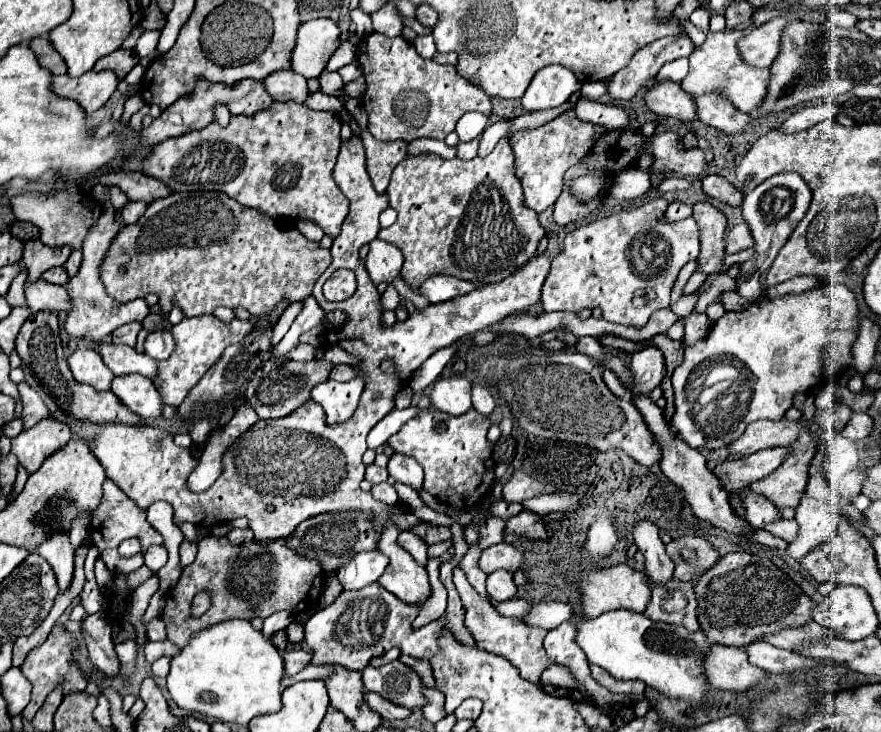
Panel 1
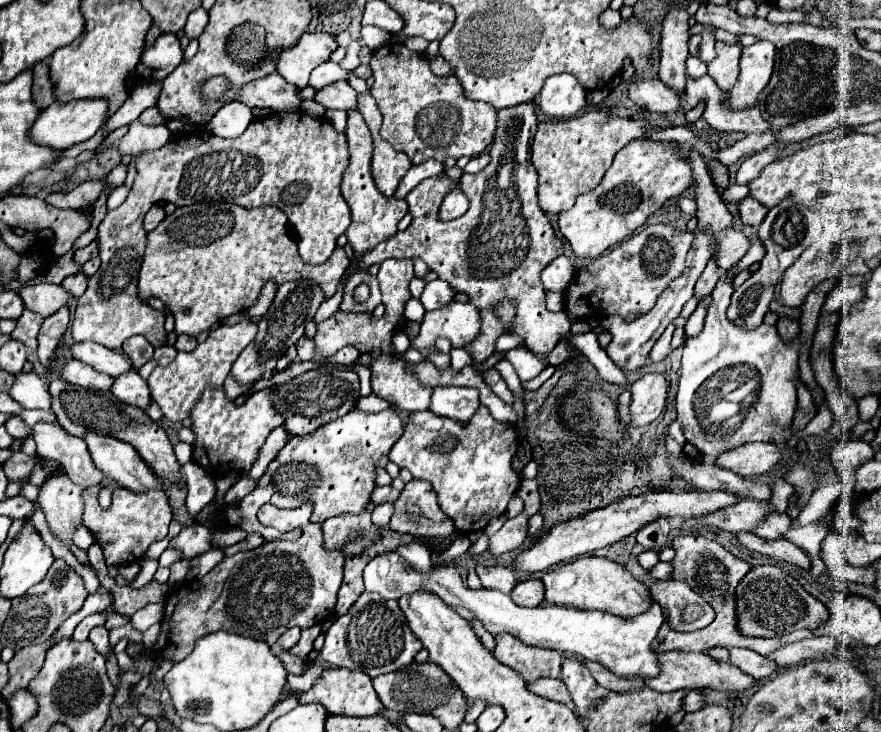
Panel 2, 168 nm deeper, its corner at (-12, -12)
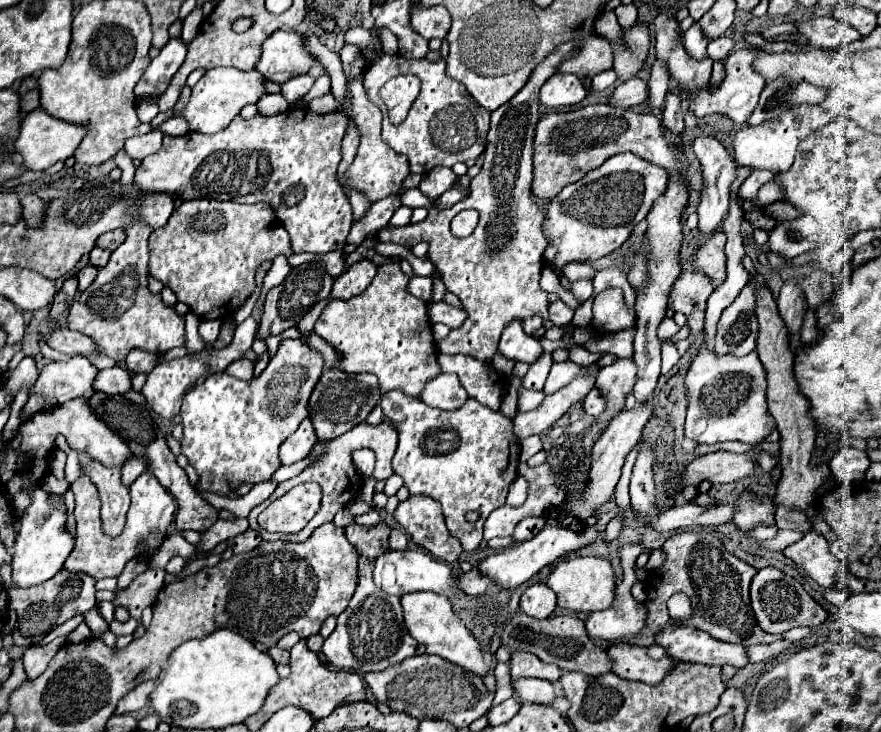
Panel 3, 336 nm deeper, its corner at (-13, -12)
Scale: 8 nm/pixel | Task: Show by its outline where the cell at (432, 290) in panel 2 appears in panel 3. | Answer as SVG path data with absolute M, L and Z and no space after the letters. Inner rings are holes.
M413 276L411 280L409 280L409 292L413 294L413 296L417 296L419 300L423 300L425 304L429 304L431 302L431 296L433 296L433 280L427 276L427 278L423 278L423 276Z

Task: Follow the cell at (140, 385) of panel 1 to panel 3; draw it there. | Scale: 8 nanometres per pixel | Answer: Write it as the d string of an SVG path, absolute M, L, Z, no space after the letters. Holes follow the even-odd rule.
M121 366L99 370L99 376L95 380L95 390L111 394L111 396L125 394L131 390L131 372Z

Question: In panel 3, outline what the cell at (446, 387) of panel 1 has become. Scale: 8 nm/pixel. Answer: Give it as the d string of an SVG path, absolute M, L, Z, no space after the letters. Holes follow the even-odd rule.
M439 374L429 380L421 400L439 410L457 410L467 402L467 392L455 374Z

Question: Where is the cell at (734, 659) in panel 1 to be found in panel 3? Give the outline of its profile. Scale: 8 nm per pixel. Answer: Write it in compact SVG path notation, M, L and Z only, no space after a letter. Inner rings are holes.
M629 646L607 650L611 660L615 660L615 674L625 680L645 682L649 686L661 684L679 662L673 660L661 646Z

